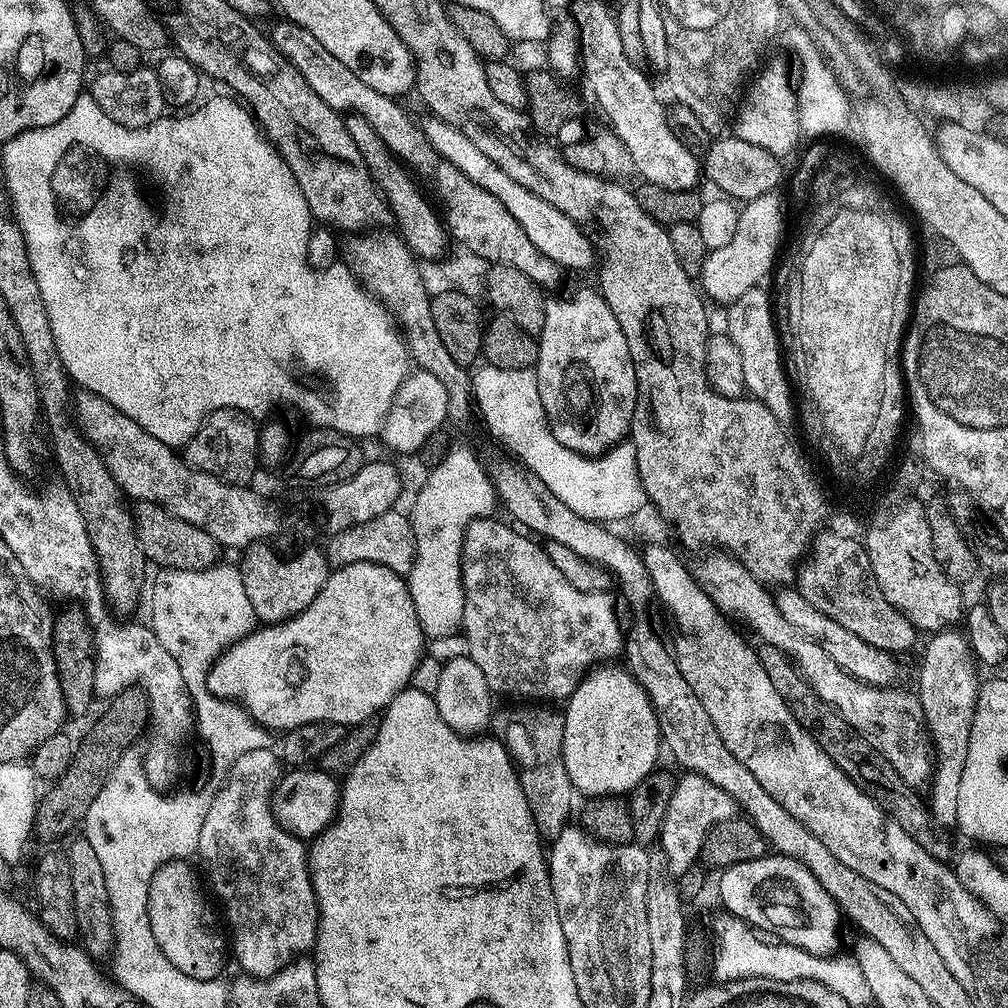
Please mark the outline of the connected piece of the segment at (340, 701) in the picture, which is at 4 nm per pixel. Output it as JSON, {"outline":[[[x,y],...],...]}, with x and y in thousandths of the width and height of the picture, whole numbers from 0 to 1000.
{"outline":[[[338,560],[326,566],[315,593],[312,593],[312,597],[308,597],[308,601],[304,605],[300,605],[292,613],[281,615],[278,619],[255,622],[247,631],[240,632],[239,635],[222,644],[211,655],[210,662],[206,665],[206,684],[216,693],[237,699],[254,718],[274,728],[281,728],[287,726],[290,722],[295,722],[301,718],[311,718],[316,714],[342,720],[352,720],[359,717],[360,714],[370,713],[374,708],[380,707],[389,693],[399,684],[406,682],[412,661],[419,653],[417,642],[421,638],[423,638],[423,632],[417,624],[415,611],[411,609],[411,599],[405,588],[405,580],[398,568],[389,567],[386,563],[377,563],[374,560]]]}

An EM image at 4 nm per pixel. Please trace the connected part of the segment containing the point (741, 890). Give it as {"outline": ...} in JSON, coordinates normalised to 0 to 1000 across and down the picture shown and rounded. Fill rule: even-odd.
{"outline":[[[759,847],[751,853],[735,853],[723,856],[723,861],[714,869],[714,893],[717,904],[739,913],[742,918],[758,927],[775,925],[777,936],[798,940],[806,946],[824,948],[830,943],[829,923],[835,916],[835,908],[828,894],[813,878],[808,867],[788,850]]]}

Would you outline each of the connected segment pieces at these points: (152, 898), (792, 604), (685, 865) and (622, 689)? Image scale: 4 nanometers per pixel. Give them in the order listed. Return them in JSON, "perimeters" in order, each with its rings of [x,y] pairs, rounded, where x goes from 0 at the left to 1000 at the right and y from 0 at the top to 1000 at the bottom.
{"perimeters":[[[[182,852],[171,853],[155,865],[147,880],[147,914],[149,923],[153,923],[153,935],[157,935],[161,946],[165,946],[165,950],[169,950],[169,954],[177,958],[181,966],[193,972],[210,974],[222,960],[224,933],[220,925],[218,930],[218,925],[214,922],[216,909],[215,906],[214,909],[210,906],[210,901],[206,898],[207,890],[200,877],[198,882],[187,857],[189,856]]],[[[793,585],[775,587],[778,588],[771,588],[769,592],[772,605],[776,605],[776,613],[780,613],[780,617],[784,617],[789,623],[796,625],[796,629],[800,629],[800,633],[812,637],[812,641],[815,641],[815,645],[819,645],[819,649],[823,649],[823,653],[827,653],[827,657],[831,657],[831,661],[836,667],[857,679],[865,679],[868,683],[880,683],[890,678],[888,676],[890,652],[886,648],[871,645],[871,641],[863,641],[863,637],[855,637],[855,633],[851,633],[851,629],[839,625],[839,621],[831,621],[831,617],[827,617],[827,613],[819,613],[819,609],[815,609],[815,605],[812,605],[812,601],[800,597],[800,593]]],[[[688,766],[676,769],[671,775],[669,792],[665,792],[665,800],[661,800],[661,812],[655,820],[653,834],[654,844],[659,847],[664,866],[671,871],[681,867],[681,863],[685,863],[685,859],[695,852],[694,844],[698,841],[702,824],[705,826],[712,815],[727,813],[731,806],[729,795],[706,776]]],[[[607,657],[588,662],[563,691],[562,701],[563,703],[559,703],[558,706],[560,759],[562,768],[565,768],[567,781],[572,787],[580,786],[578,789],[583,792],[623,788],[652,761],[651,753],[654,752],[655,746],[657,748],[654,714],[642,686],[627,672],[622,662],[610,663]]]]}

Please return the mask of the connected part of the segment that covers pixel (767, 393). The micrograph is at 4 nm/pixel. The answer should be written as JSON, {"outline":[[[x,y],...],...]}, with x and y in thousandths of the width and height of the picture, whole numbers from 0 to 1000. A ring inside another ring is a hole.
{"outline":[[[751,284],[740,288],[736,296],[732,296],[729,302],[721,303],[722,332],[732,343],[732,352],[736,355],[736,368],[740,374],[740,389],[747,397],[755,397],[776,419],[782,419],[786,413],[786,385],[782,382],[782,373],[778,370],[779,358],[774,358],[776,351],[774,330],[771,329],[770,313],[766,310],[767,295],[757,290],[757,285]]]}

